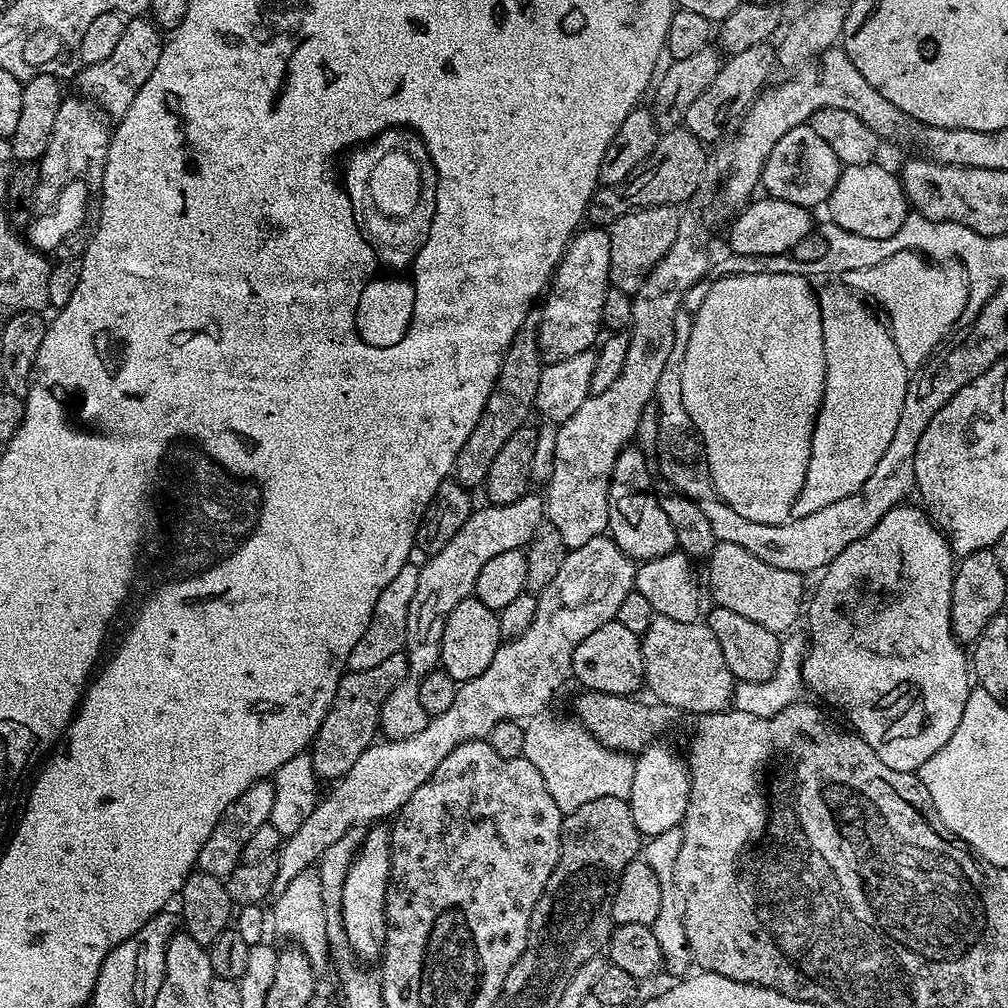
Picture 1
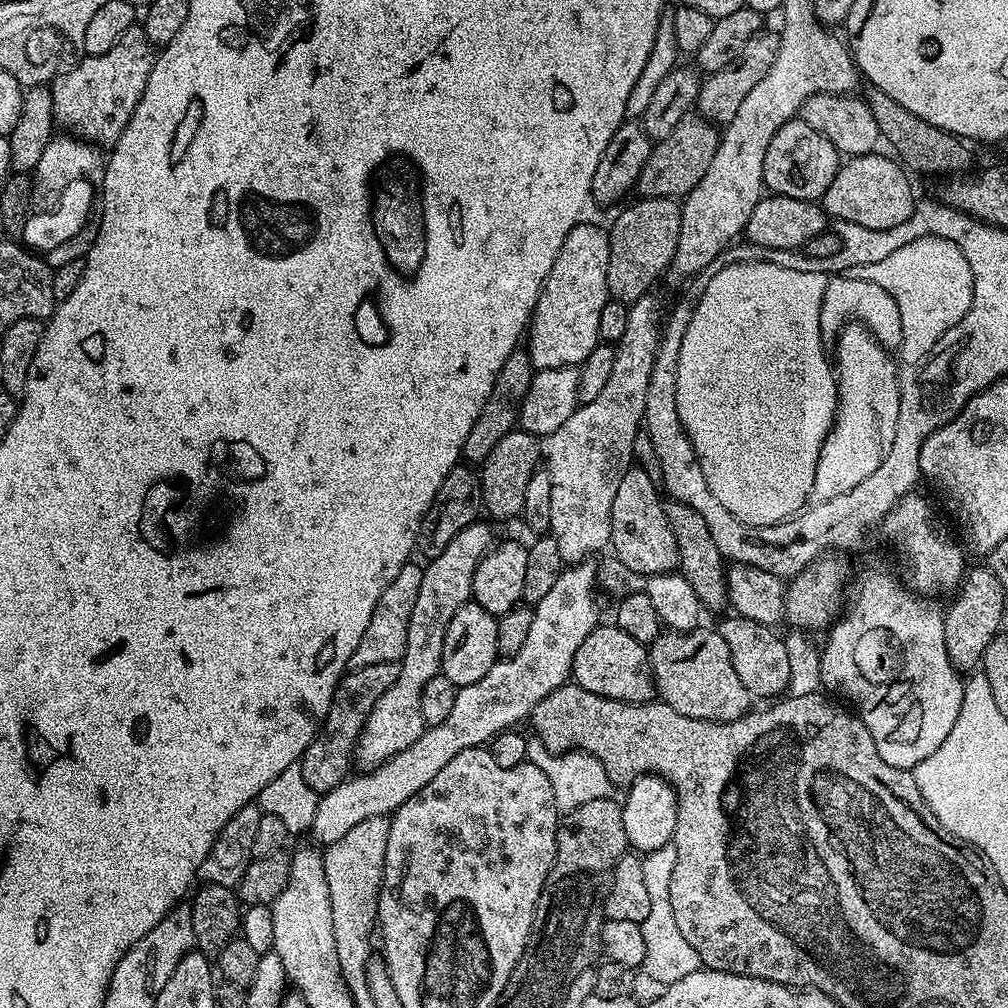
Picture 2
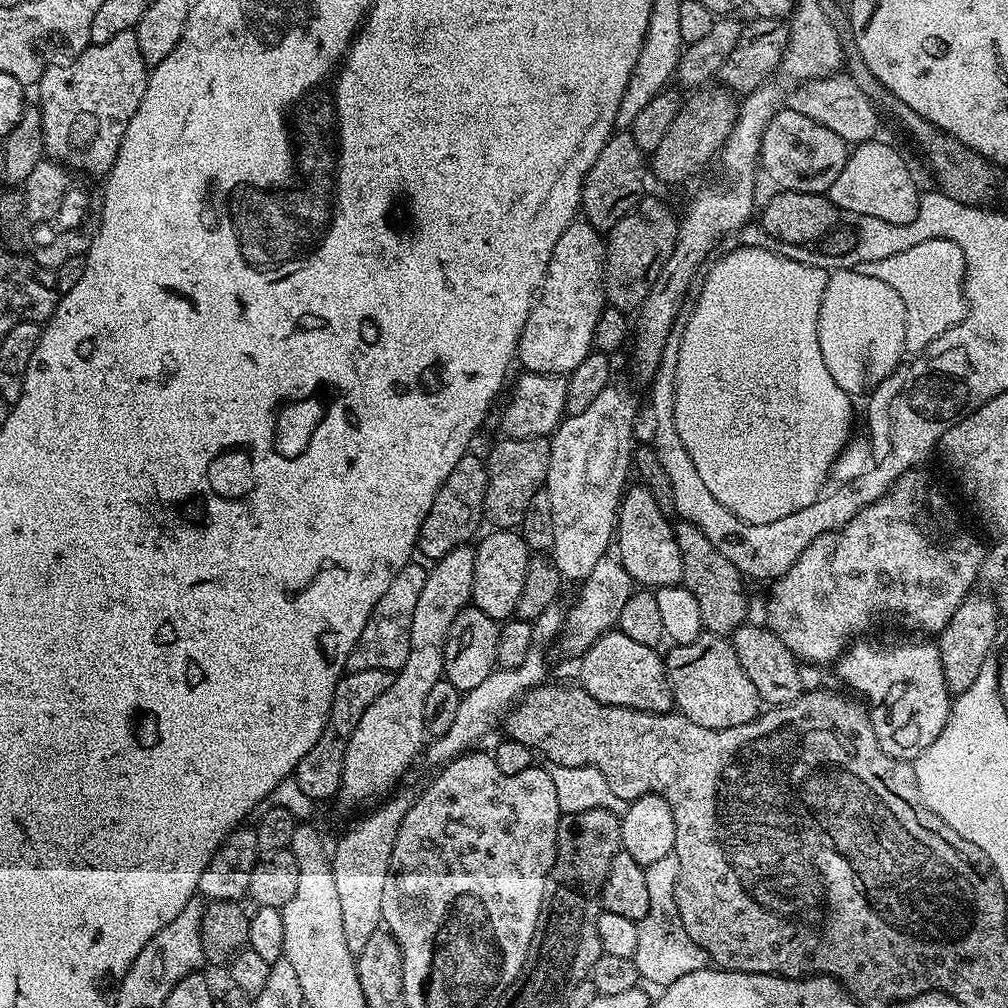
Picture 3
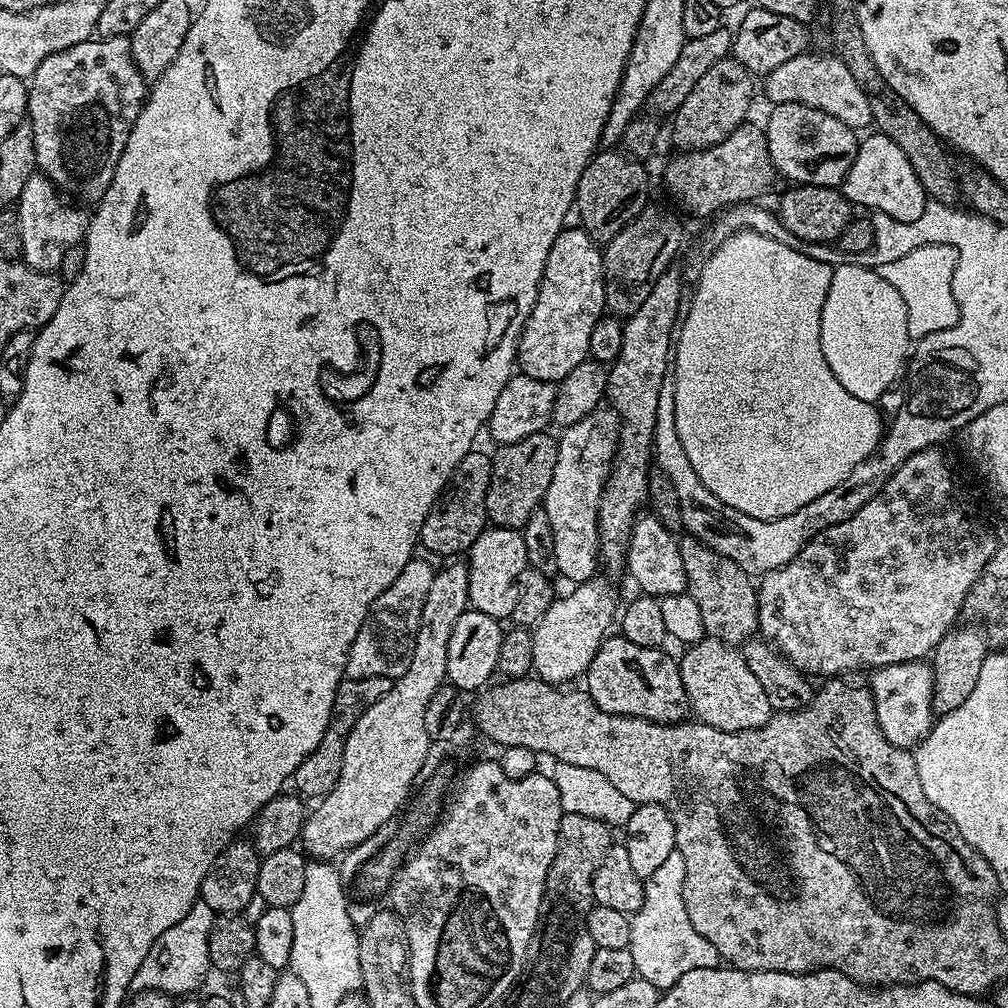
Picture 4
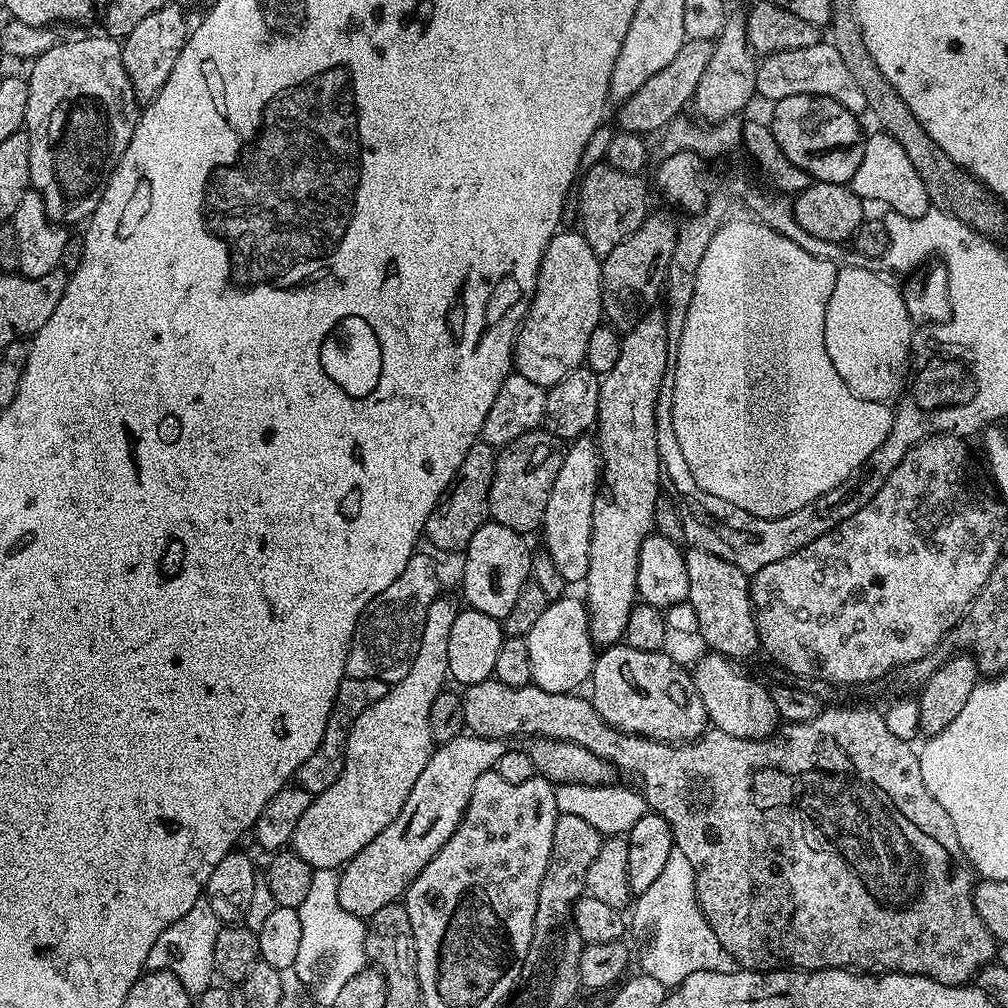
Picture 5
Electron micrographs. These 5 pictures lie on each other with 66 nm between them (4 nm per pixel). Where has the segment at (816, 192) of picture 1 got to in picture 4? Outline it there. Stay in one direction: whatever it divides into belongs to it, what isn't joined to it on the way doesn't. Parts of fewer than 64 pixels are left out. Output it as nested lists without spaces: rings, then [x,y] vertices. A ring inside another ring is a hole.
[[[786,102],[777,104],[768,116],[769,154],[777,173],[793,185],[809,184],[819,188],[843,185],[850,166],[858,154],[861,137],[857,129],[838,122],[830,114],[805,104]]]

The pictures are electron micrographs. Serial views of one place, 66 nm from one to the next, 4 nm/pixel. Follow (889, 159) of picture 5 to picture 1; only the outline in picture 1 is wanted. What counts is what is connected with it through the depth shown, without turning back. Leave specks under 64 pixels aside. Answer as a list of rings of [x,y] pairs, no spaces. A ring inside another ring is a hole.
[[[880,162],[850,164],[840,169],[840,177],[826,205],[828,220],[861,240],[890,238],[910,214],[908,197],[895,171],[887,172]]]

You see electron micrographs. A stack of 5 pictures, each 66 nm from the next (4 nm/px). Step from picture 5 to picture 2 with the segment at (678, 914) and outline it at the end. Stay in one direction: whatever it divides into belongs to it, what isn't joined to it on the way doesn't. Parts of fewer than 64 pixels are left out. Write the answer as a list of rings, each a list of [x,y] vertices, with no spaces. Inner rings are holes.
[[[670,843],[658,850],[647,852],[642,858],[642,874],[645,876],[646,890],[650,895],[650,912],[641,924],[643,937],[646,941],[646,958],[642,965],[643,972],[659,986],[667,986],[681,981],[686,975],[701,969],[698,952],[683,937],[674,919],[674,908],[670,904],[669,884],[677,862],[677,850]]]

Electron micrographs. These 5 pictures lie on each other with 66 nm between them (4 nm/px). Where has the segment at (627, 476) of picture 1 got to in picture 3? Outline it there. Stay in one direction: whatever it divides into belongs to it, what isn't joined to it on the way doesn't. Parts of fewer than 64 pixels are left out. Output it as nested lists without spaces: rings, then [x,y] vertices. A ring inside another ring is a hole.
[[[643,483],[634,484],[621,496],[620,508],[616,512],[614,548],[618,559],[637,585],[648,590],[675,588],[683,578],[683,566],[673,521],[660,509],[658,502],[654,502],[654,494],[650,494]]]

